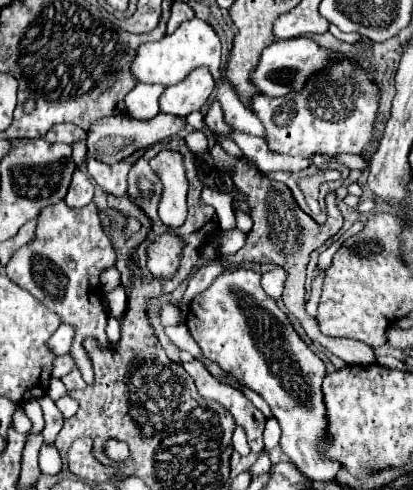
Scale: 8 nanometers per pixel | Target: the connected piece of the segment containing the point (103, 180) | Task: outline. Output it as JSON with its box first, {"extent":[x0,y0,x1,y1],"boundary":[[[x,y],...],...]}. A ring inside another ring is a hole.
{"extent":[86,158,132,198],"boundary":[[[88,158],[86,162],[88,175],[106,192],[116,198],[124,196],[126,190],[126,174],[132,168],[132,164],[126,162],[116,162],[116,164],[102,164],[94,158]]]}

